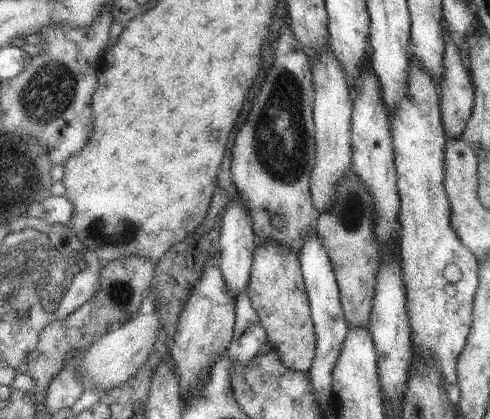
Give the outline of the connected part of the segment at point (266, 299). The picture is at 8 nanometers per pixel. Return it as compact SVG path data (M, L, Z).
M273 241L257 242L246 293L266 334L265 348L274 350L289 370L307 372L315 350L313 323L298 256Z

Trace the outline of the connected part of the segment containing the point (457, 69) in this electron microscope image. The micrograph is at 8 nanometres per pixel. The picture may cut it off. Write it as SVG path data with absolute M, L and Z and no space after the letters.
M442 24L444 51L442 79L438 85L438 105L445 138L457 142L470 117L474 94L469 72L462 65L456 44L450 39Z

